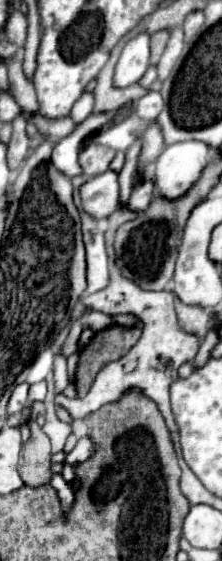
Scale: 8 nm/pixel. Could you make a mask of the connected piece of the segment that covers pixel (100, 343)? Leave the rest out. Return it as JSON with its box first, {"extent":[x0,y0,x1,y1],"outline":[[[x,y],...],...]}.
{"extent":[75,327,141,395],"outline":[[[107,327],[93,335],[93,339],[79,353],[79,367],[75,371],[75,387],[77,395],[87,395],[95,375],[111,361],[121,359],[141,337],[141,329],[137,327]]]}

